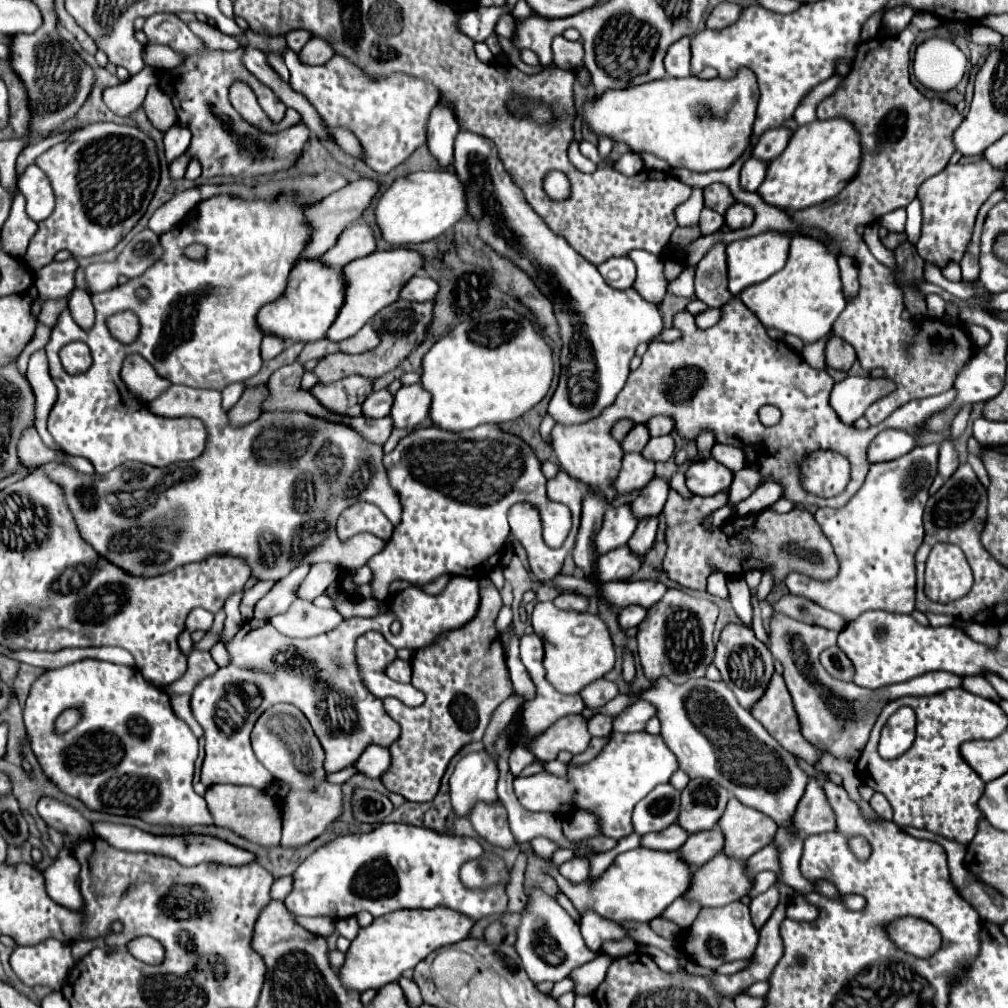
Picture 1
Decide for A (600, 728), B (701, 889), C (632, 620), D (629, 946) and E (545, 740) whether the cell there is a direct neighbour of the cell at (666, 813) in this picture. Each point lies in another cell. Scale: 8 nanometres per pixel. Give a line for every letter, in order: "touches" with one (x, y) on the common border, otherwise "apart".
A: apart
B: apart
C: apart
D: apart
E: apart

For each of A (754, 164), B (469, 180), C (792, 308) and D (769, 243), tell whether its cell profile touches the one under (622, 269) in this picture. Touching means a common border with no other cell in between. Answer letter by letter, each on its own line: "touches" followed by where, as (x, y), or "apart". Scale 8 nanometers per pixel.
A: apart
B: touches (609, 284)
C: apart
D: apart

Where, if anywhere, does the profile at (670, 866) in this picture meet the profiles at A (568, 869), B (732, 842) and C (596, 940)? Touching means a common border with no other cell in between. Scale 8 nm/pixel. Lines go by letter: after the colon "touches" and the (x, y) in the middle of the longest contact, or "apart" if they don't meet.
A: touches (569, 881)
B: apart
C: touches (599, 915)

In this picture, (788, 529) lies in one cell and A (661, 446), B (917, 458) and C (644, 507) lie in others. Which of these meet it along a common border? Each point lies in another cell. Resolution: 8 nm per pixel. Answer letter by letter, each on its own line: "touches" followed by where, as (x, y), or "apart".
A: apart
B: touches (834, 553)
C: touches (666, 499)

